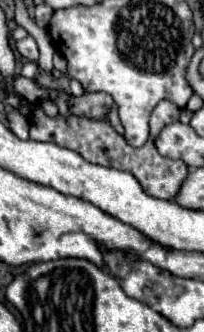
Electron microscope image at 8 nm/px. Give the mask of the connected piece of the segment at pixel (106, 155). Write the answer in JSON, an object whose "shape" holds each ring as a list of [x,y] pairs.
{"shape":[[[162,100],[152,110],[150,138],[142,148],[132,148],[130,144],[126,144],[124,136],[116,134],[116,130],[110,126],[110,122],[106,118],[92,120],[92,118],[86,118],[86,116],[74,116],[74,114],[68,114],[68,116],[58,114],[56,118],[50,118],[50,116],[44,114],[42,108],[32,108],[28,122],[30,122],[30,138],[32,140],[54,142],[54,144],[58,144],[62,148],[78,152],[84,160],[88,160],[92,164],[100,164],[100,166],[130,172],[140,182],[140,186],[144,188],[146,194],[154,196],[154,198],[162,198],[162,200],[172,200],[176,196],[182,180],[188,174],[188,166],[184,162],[180,162],[180,160],[170,160],[170,158],[160,156],[156,146],[154,146],[154,138],[164,126],[176,122],[178,116],[180,116],[180,108],[176,104],[172,104],[172,102],[168,102],[168,100]]]}

